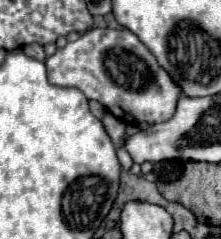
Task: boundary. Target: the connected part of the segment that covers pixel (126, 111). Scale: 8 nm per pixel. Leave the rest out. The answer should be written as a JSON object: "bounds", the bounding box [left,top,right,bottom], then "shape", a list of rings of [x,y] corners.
{"bounds":[47,29,181,125],"shape":[[[89,29],[85,31],[77,41],[67,43],[63,49],[59,49],[55,55],[51,55],[47,61],[47,75],[51,85],[59,87],[77,87],[85,93],[87,99],[99,101],[109,113],[113,113],[117,119],[139,125],[139,123],[161,123],[173,117],[177,99],[181,97],[181,87],[171,79],[171,75],[157,63],[155,55],[147,51],[147,47],[129,31],[129,29]]]}

